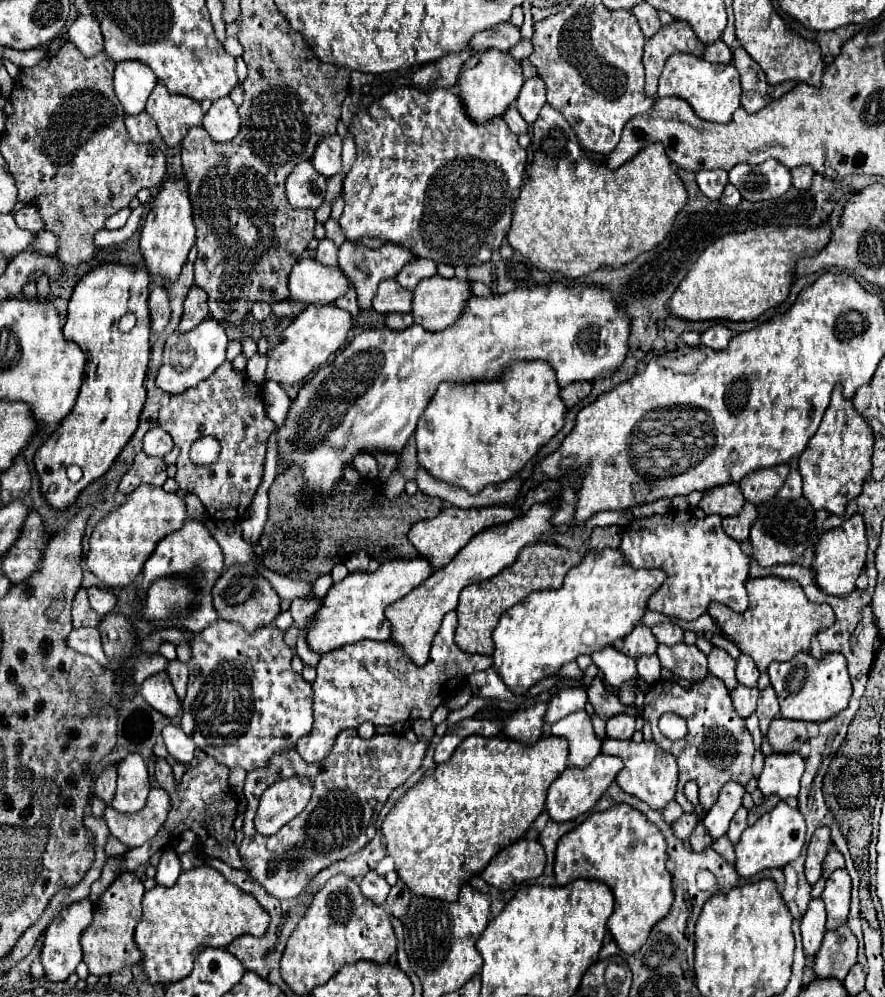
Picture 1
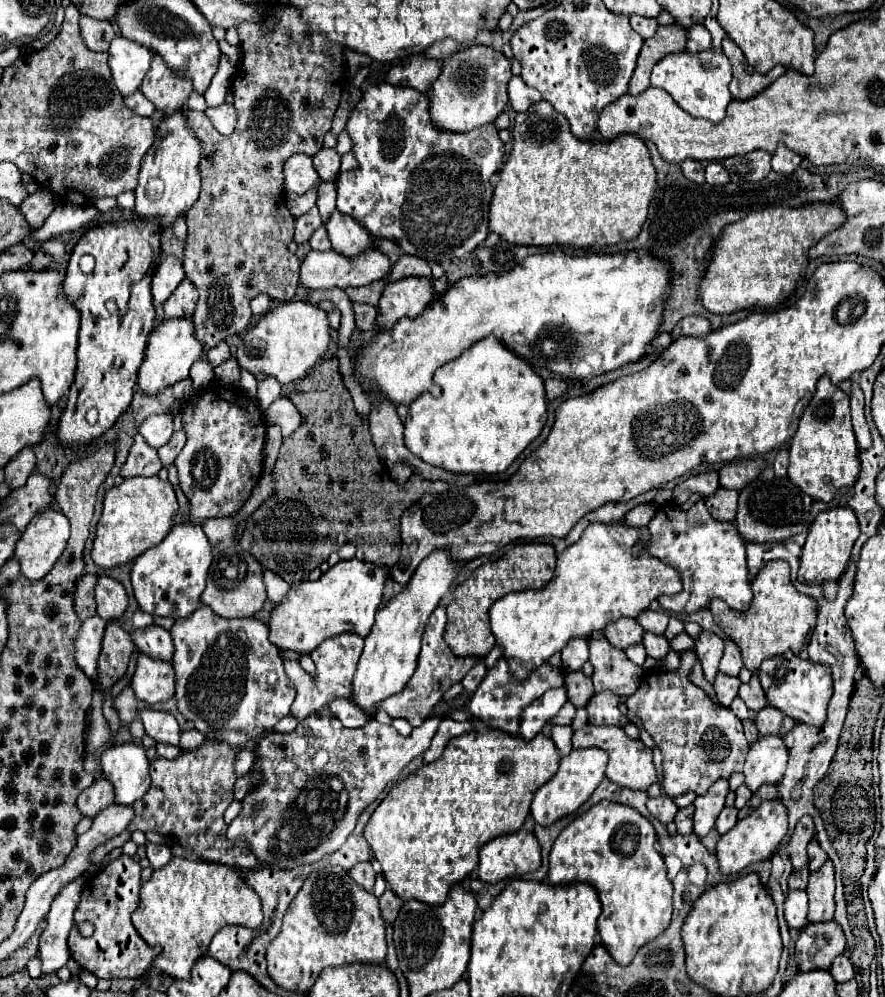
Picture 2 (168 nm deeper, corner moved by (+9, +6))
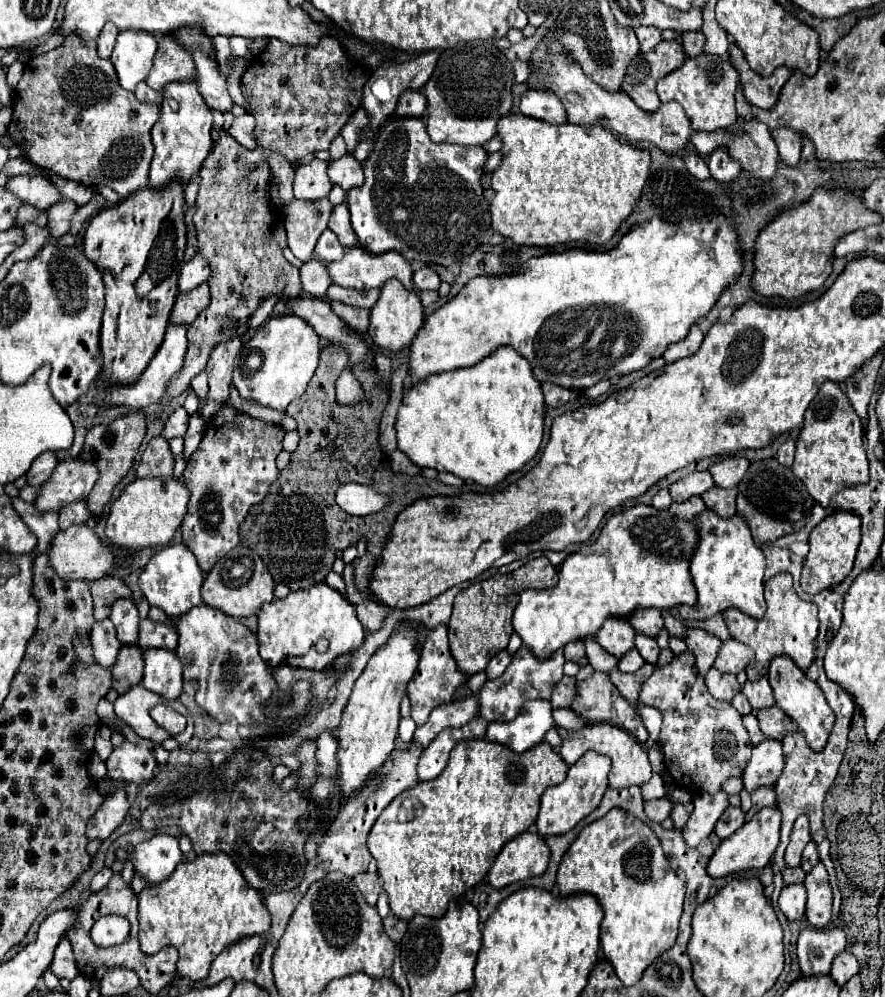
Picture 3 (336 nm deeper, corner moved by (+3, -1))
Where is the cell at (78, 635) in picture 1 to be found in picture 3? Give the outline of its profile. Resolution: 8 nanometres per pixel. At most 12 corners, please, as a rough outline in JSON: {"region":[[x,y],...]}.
{"region":[[111,620],[95,622],[89,636],[97,664],[113,666],[121,642]]}

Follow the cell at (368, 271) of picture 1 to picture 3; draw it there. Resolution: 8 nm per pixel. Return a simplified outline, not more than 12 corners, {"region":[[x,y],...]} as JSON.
{"region":[[333,208],[329,228],[343,246],[355,246],[349,208]]}

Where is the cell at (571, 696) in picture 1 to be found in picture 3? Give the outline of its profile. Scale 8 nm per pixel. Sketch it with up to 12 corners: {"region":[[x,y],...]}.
{"region":[[527,700],[513,722],[491,722],[491,742],[525,752],[553,728],[549,700]]}

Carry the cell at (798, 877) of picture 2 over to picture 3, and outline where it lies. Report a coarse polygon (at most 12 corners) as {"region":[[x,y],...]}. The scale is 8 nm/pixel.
{"region":[[785,866],[781,870],[785,884],[803,882],[805,872]]}

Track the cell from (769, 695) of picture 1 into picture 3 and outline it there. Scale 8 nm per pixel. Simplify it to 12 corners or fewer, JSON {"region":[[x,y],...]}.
{"region":[[763,676],[757,682],[745,682],[743,694],[749,704],[769,708],[775,704],[773,690]]}

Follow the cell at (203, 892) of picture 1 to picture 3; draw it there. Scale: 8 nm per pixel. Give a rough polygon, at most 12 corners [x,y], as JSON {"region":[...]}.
{"region":[[225,852],[181,862],[139,896],[141,952],[177,972],[211,962],[271,916]]}

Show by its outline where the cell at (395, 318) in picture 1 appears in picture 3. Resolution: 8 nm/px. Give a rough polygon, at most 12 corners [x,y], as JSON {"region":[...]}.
{"region":[[341,304],[341,318],[367,332],[369,310]]}

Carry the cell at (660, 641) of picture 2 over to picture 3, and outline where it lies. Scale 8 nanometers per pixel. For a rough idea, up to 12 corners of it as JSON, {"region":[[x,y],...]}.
{"region":[[637,632],[635,646],[645,662],[657,662],[655,638]]}

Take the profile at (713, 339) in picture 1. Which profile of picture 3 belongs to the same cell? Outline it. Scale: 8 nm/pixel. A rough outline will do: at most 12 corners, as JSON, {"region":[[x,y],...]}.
{"region":[[693,326],[687,338],[669,346],[665,362],[695,354],[703,342],[703,332]]}

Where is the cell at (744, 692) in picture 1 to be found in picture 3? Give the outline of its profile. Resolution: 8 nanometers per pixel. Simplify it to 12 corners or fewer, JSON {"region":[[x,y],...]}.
{"region":[[711,668],[705,676],[711,696],[731,700],[741,690],[733,674]]}

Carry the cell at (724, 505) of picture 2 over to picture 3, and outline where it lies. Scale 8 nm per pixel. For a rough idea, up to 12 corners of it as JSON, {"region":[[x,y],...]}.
{"region":[[713,486],[701,494],[721,518],[735,514],[735,488]]}

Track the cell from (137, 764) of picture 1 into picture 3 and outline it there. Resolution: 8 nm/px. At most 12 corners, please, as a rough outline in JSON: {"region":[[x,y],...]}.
{"region":[[123,742],[107,758],[107,776],[127,784],[153,778],[145,744]]}

